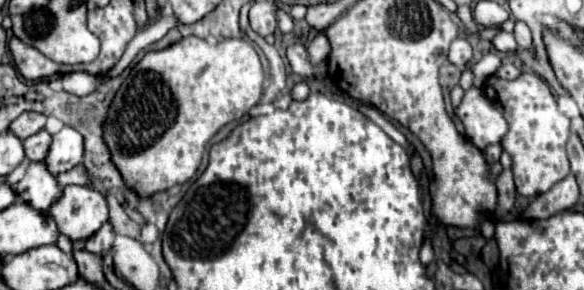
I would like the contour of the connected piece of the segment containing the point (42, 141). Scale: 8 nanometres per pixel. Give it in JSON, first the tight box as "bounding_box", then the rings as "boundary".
{"bounding_box":[24,130,52,160],"boundary":[[[40,130],[38,134],[24,140],[24,150],[28,160],[44,160],[48,154],[48,144],[52,144],[52,136],[46,130]]]}

